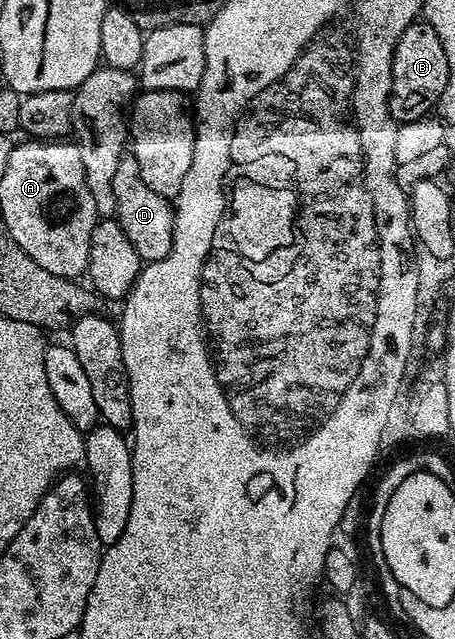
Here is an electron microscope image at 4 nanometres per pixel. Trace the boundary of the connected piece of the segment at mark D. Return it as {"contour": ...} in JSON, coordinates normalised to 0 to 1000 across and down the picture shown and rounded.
{"contour":[[[286,243],[266,246],[259,268],[251,271],[251,311],[255,313],[253,344],[264,347],[268,362],[277,362],[277,374],[295,380],[295,393],[303,393],[310,410],[345,408],[367,399],[387,360],[380,316],[316,283],[299,250]]]}

